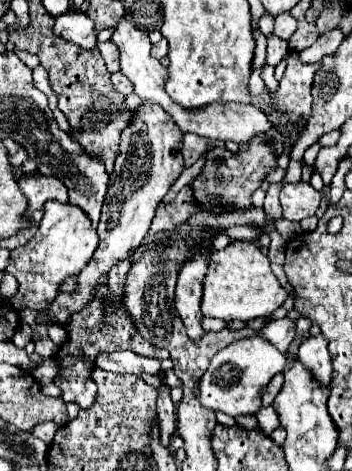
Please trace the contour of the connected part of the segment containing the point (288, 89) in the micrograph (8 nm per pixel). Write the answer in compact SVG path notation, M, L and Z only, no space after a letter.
M291 51L287 59L285 75L279 83L279 91L275 97L275 105L279 111L289 115L291 123L297 123L299 117L309 119L311 113L311 93L309 87L313 83L313 75L317 65L305 65L297 59L297 53Z

